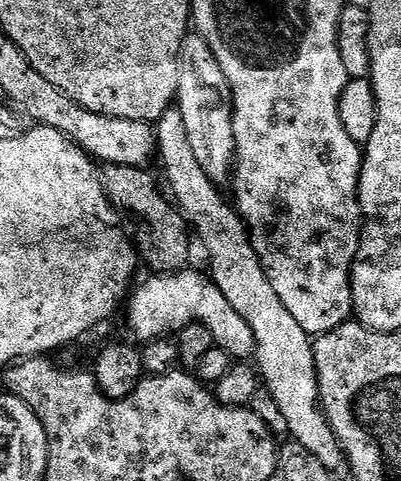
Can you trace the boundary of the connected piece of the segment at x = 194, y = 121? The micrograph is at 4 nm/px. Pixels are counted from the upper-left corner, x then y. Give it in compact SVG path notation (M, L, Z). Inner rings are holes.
M198 32L183 37L179 49L179 75L177 76L177 105L185 120L185 132L197 164L205 170L205 176L216 184L230 179L235 164L235 137L231 119L231 89L221 72L221 64L213 56L209 44Z

